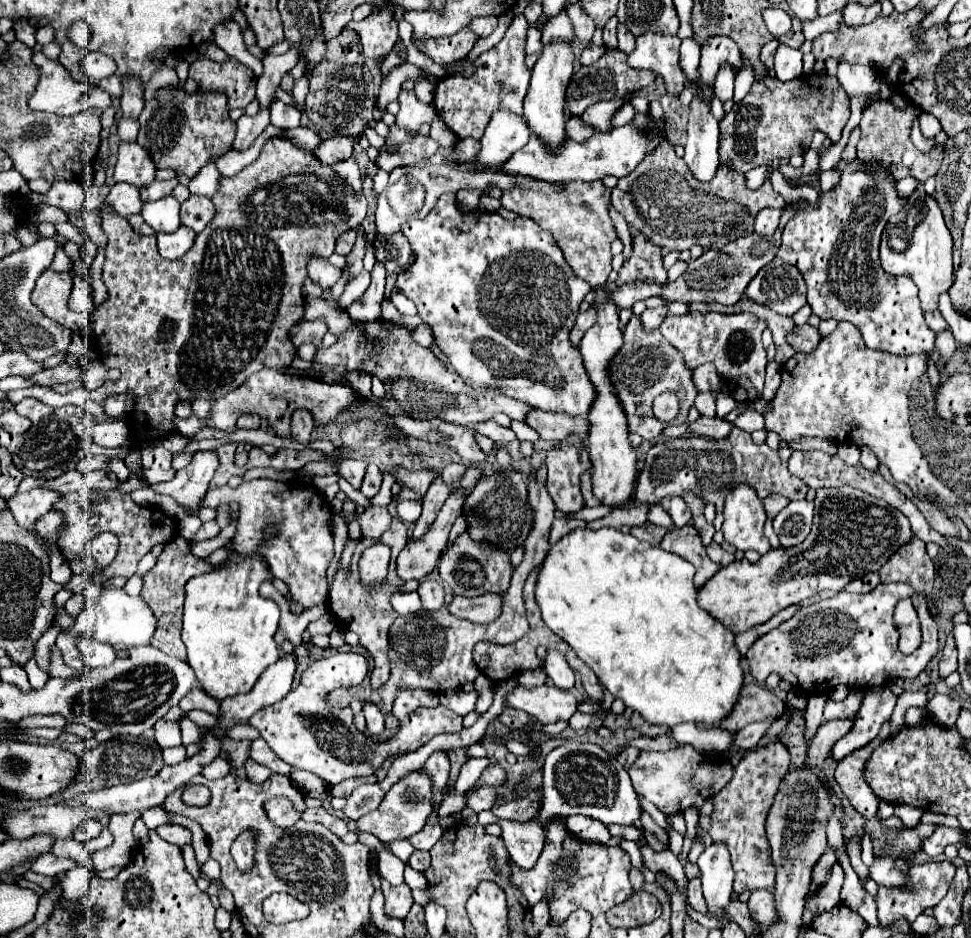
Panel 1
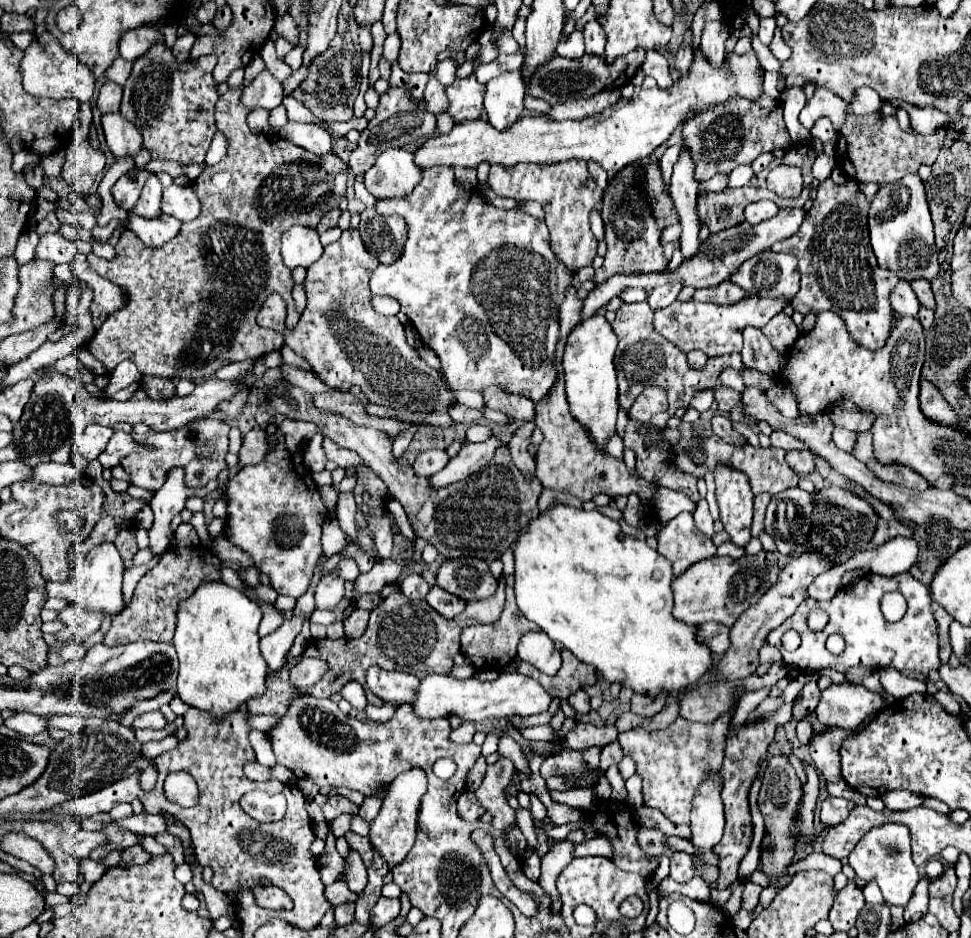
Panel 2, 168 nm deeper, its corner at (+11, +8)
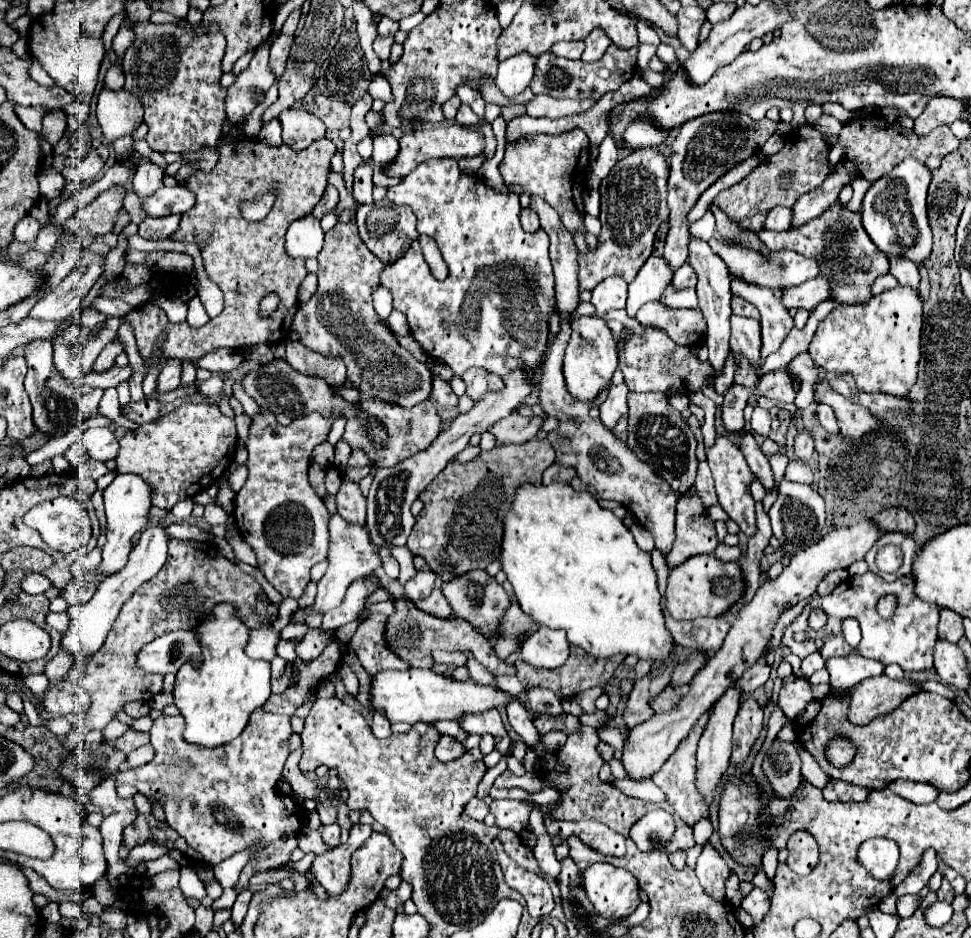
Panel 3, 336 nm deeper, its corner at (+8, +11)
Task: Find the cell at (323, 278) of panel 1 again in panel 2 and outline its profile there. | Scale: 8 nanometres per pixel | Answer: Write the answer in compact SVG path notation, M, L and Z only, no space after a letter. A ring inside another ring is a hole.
M294 225L282 235L282 261L288 269L310 267L322 257L322 245L316 229Z

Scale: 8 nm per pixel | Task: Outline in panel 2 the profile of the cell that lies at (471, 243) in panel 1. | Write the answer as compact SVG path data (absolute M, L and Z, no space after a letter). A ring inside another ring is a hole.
M450 167L424 169L420 183L410 195L378 199L376 209L380 213L402 215L410 233L400 259L388 267L376 267L370 277L370 291L374 295L390 295L400 303L400 311L412 321L422 343L438 355L448 385L454 391L480 391L482 387L498 385L512 395L522 395L538 403L556 379L556 313L566 289L572 285L570 271L566 265L558 263L550 249L544 219L536 219L524 211L504 211L494 207L478 193L458 187ZM482 303L490 303L490 317Z

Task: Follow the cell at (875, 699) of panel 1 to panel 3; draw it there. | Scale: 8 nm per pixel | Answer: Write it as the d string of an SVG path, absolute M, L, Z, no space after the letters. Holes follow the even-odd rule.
M801 830L793 832L787 842L787 848L789 848L787 866L799 876L809 874L819 860L819 846L809 832L801 832Z

